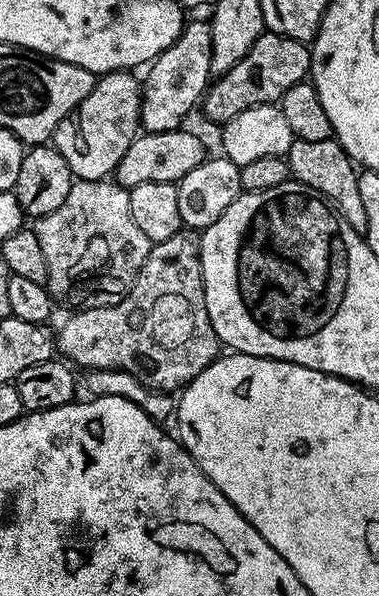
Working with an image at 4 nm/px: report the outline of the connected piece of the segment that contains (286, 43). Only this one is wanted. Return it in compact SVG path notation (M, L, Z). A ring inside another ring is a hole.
M266 31L259 39L255 39L251 51L247 51L247 55L243 55L243 59L239 59L231 71L220 74L210 84L203 98L203 109L205 105L205 113L213 121L230 121L239 115L239 111L280 102L281 96L295 87L295 83L306 80L310 69L311 49L306 42Z

